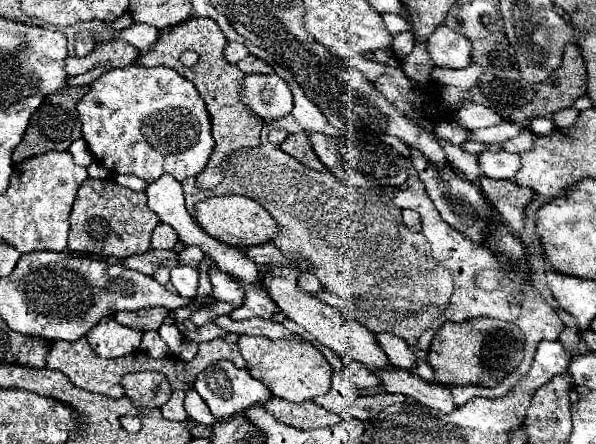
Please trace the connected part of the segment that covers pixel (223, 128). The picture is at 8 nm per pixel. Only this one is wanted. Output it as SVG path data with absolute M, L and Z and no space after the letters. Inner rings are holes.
M193 16L193 18L187 18L185 22L179 22L177 26L171 26L167 32L163 32L159 36L159 40L151 46L151 50L147 54L139 54L139 58L135 60L135 64L139 64L139 66L157 66L157 64L169 66L169 68L177 70L181 76L185 76L187 80L191 80L195 84L195 88L199 90L199 94L207 106L207 112L211 116L213 138L215 138L211 162L197 176L197 184L207 190L217 186L217 182L221 180L221 162L225 160L225 156L231 150L259 146L261 128L263 128L261 118L253 118L253 114L249 114L249 110L245 110L245 106L241 106L239 88L241 88L241 80L245 74L223 58L225 44L227 44L227 38L223 36L223 32L215 24L215 20ZM183 50L193 50L199 56L199 60L193 68L187 68L181 64L179 56Z

